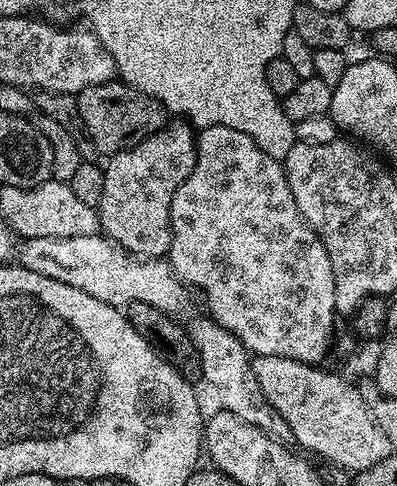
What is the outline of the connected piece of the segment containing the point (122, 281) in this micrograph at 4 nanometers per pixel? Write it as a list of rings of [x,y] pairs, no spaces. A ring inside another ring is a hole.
[[[101,234],[75,238],[28,238],[22,244],[25,244],[19,248],[22,268],[35,270],[35,274],[43,274],[43,278],[55,278],[55,282],[67,282],[67,286],[75,286],[75,290],[99,298],[99,302],[107,302],[119,309],[131,302],[147,302],[147,306],[155,306],[155,310],[163,310],[174,318],[189,308],[190,289],[174,276],[168,259],[127,254],[124,248]]]

